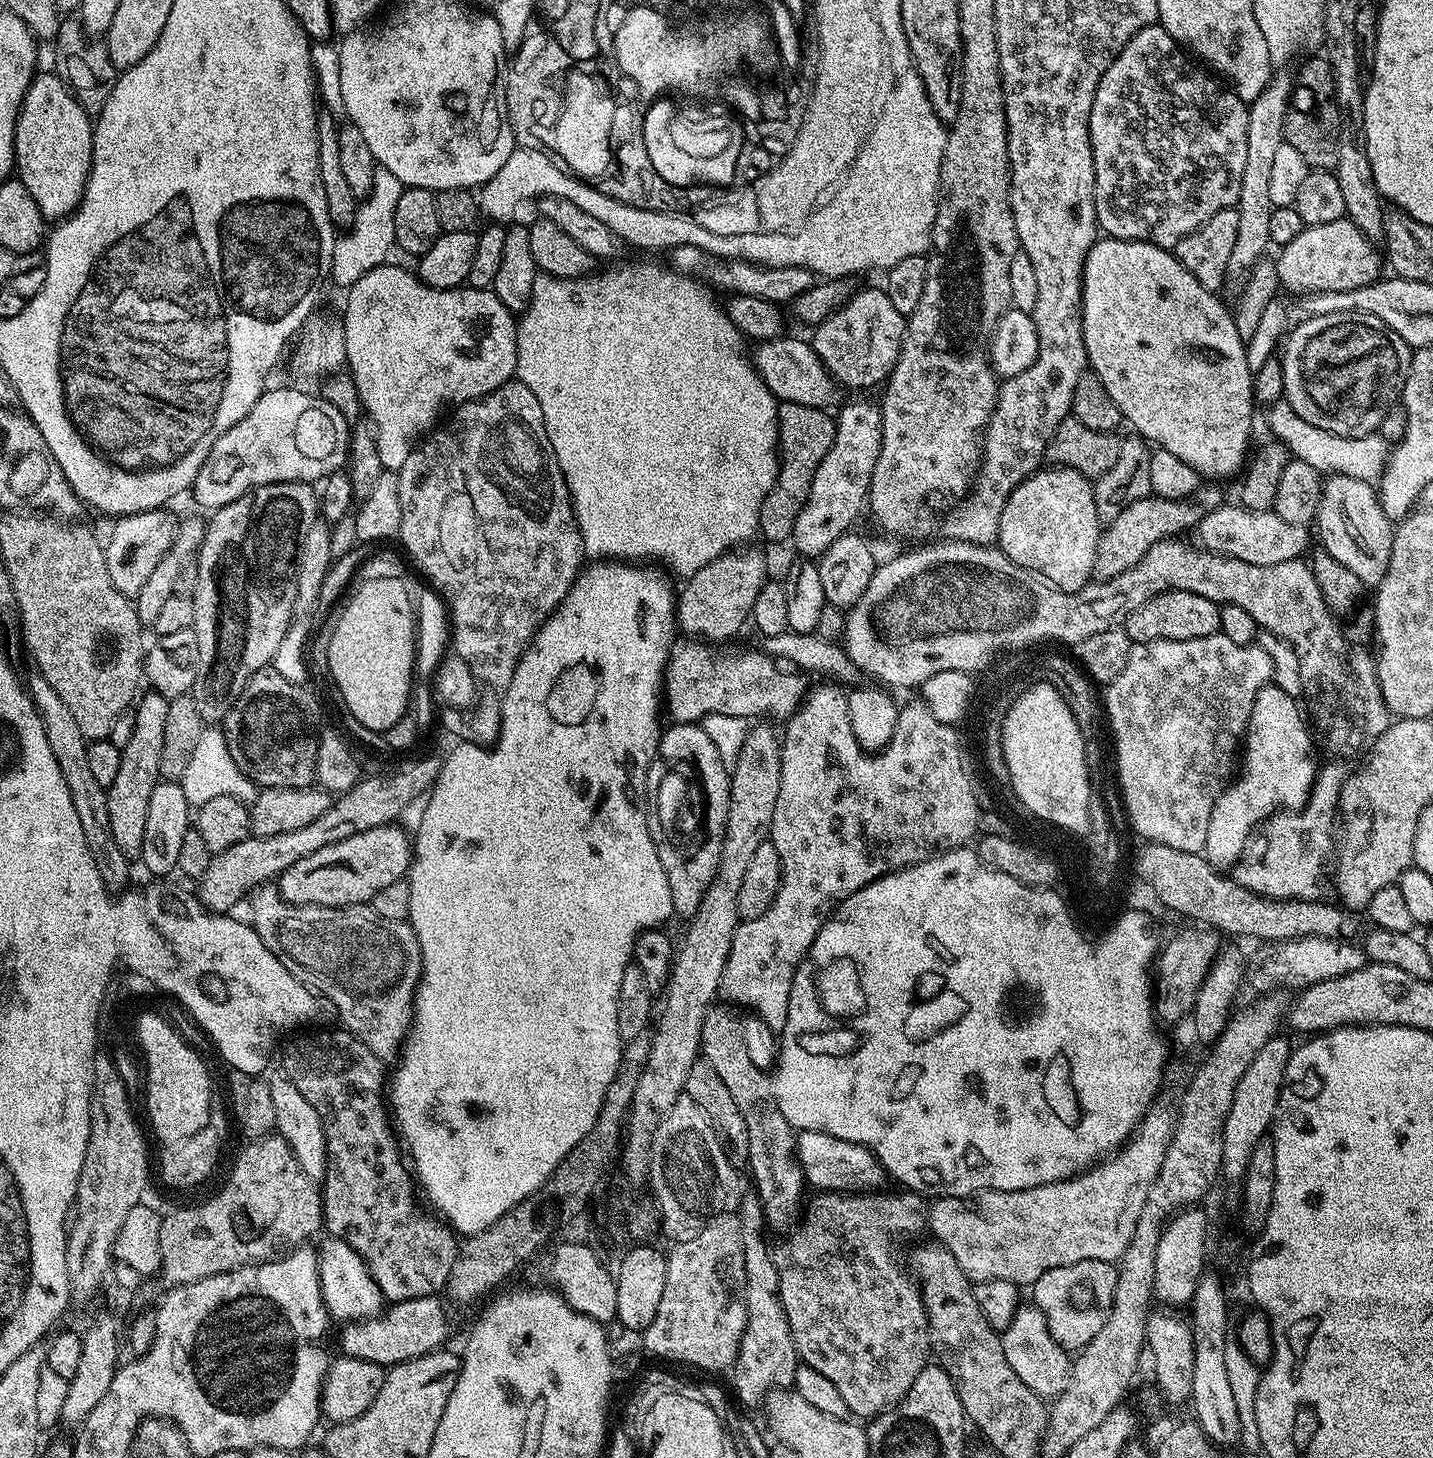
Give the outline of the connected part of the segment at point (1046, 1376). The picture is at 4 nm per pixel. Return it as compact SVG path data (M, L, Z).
M1021 1303L1010 1326L1002 1334L1002 1339L1006 1362L1010 1362L1014 1374L1018 1374L1018 1378L1022 1378L1022 1382L1026 1382L1026 1386L1030 1386L1034 1394L1042 1398L1055 1398L1062 1394L1062 1390L1066 1390L1068 1379L1072 1377L1073 1357L1069 1349L1054 1342L1046 1326L1046 1318L1036 1303Z

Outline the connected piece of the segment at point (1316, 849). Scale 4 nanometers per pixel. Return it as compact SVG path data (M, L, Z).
M1328 762L1316 773L1312 793L1303 808L1281 810L1269 816L1249 839L1244 855L1236 861L1230 876L1250 891L1270 899L1319 901L1324 896L1324 871L1329 871L1338 848L1340 791L1350 775L1344 762Z

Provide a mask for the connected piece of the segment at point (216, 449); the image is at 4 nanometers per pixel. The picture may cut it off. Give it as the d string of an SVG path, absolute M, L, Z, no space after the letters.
M269 387L254 402L250 414L242 418L226 434L222 434L211 447L206 461L199 468L192 483L190 494L195 502L208 512L225 508L230 502L242 498L252 488L263 484L295 484L297 482L320 482L331 472L341 471L348 463L348 442L350 424L348 420L328 400L311 396L300 388Z

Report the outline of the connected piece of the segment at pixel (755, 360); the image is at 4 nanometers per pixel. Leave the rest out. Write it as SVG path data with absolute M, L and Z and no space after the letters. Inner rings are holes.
M785 334L776 340L766 340L755 345L756 353L751 353L752 367L762 378L762 382L780 402L794 402L802 406L827 409L828 404L841 403L838 385L832 375L824 369L824 364L807 339L795 340Z

